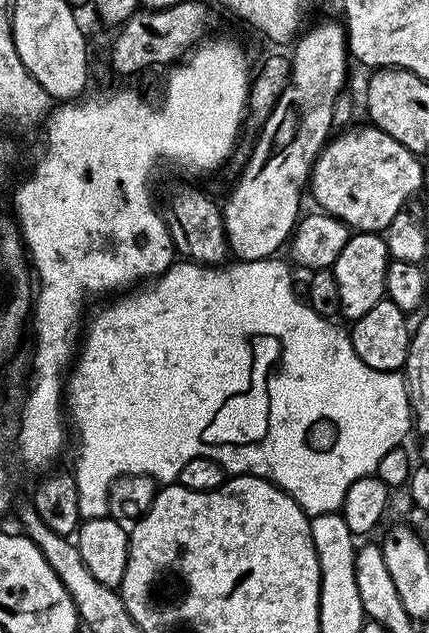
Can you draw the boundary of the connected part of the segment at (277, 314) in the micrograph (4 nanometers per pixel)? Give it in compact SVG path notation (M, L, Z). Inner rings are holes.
M273 255L257 261L237 260L236 265L228 263L223 267L198 265L191 259L177 260L159 277L112 299L117 301L110 302L92 322L87 322L89 325L88 329L86 325L82 337L82 348L75 354L74 364L66 378L66 413L74 430L74 441L76 437L80 444L74 476L81 518L109 516L108 489L118 478L150 476L160 483L172 483L179 478L182 467L195 457L214 459L232 475L251 475L272 482L294 498L309 515L335 513L344 504L350 485L375 474L378 463L382 463L382 455L397 448L403 442L400 440L408 432L413 432L408 408L408 382L399 372L383 373L374 371L374 367L366 367L366 363L358 359L358 351L354 351L349 330L339 329L335 320L315 313L307 300L296 294L292 286L293 266L280 259Z

